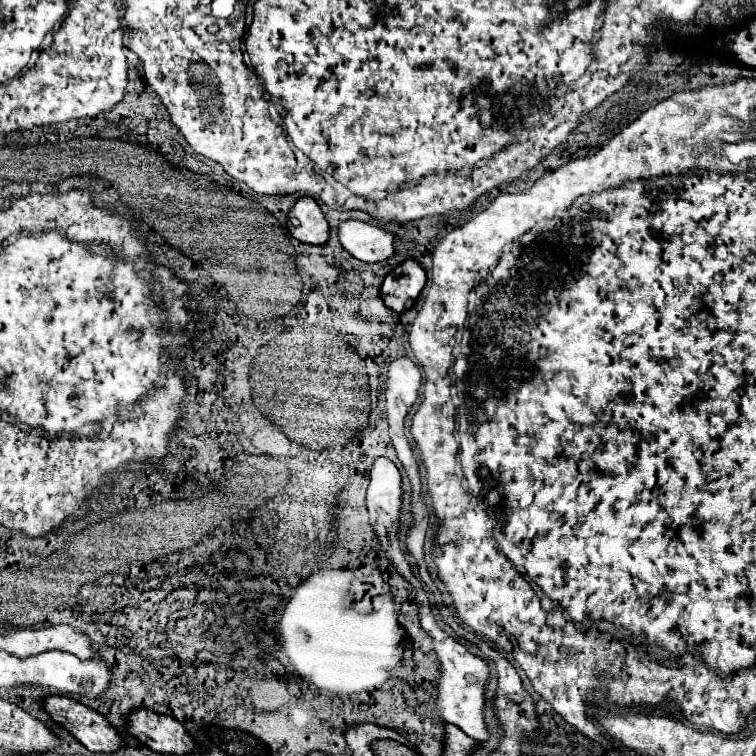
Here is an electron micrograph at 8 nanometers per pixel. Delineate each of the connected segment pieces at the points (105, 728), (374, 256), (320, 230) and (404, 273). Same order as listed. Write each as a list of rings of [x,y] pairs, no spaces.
[[[47,697],[45,709],[53,721],[61,723],[77,741],[93,753],[113,753],[125,743],[111,723],[97,711],[81,705],[71,697]]]
[[[349,219],[339,225],[339,241],[343,249],[347,249],[355,259],[363,263],[379,263],[395,255],[395,237],[393,233]]]
[[[303,197],[293,205],[289,211],[287,229],[301,243],[325,245],[329,241],[329,223],[317,201],[311,197]]]
[[[407,259],[385,277],[381,297],[389,309],[393,309],[395,313],[403,313],[415,305],[423,287],[425,287],[423,267],[417,261]]]

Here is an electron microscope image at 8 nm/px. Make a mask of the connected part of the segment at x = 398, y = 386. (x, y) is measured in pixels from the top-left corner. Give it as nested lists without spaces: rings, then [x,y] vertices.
[[[403,357],[403,359],[397,359],[391,363],[389,367],[389,375],[387,375],[387,391],[385,391],[385,397],[387,397],[387,421],[389,421],[389,435],[391,435],[391,441],[393,441],[393,447],[397,451],[397,457],[399,461],[403,463],[405,471],[407,471],[407,477],[411,479],[411,485],[413,485],[413,507],[425,507],[423,503],[423,497],[421,497],[421,479],[419,479],[419,465],[417,465],[417,459],[413,457],[413,449],[411,449],[411,443],[409,439],[405,437],[405,417],[409,415],[411,407],[415,405],[417,401],[417,389],[421,385],[421,371],[419,367]]]

